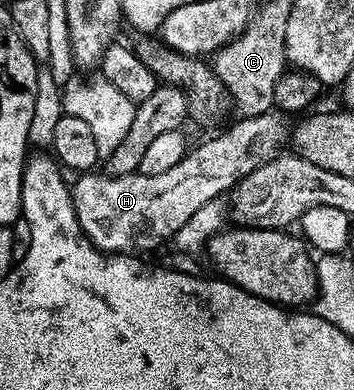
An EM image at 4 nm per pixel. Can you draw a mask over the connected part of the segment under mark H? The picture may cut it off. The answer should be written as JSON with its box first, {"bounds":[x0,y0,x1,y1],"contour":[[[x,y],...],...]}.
{"bounds":[71,110,289,254],"contour":[[[278,110],[259,114],[257,117],[236,119],[236,124],[225,132],[201,141],[196,148],[194,145],[184,154],[181,162],[177,162],[173,170],[165,170],[165,174],[146,176],[137,171],[128,176],[98,176],[98,171],[92,170],[80,175],[76,179],[79,181],[71,188],[71,205],[75,207],[77,222],[84,236],[104,254],[147,254],[143,252],[153,251],[166,240],[168,243],[181,230],[181,226],[185,226],[185,222],[189,222],[189,218],[193,218],[193,214],[197,214],[197,210],[205,206],[205,202],[220,199],[224,194],[230,193],[258,164],[264,164],[284,151],[289,140],[287,120],[288,117]]]}

